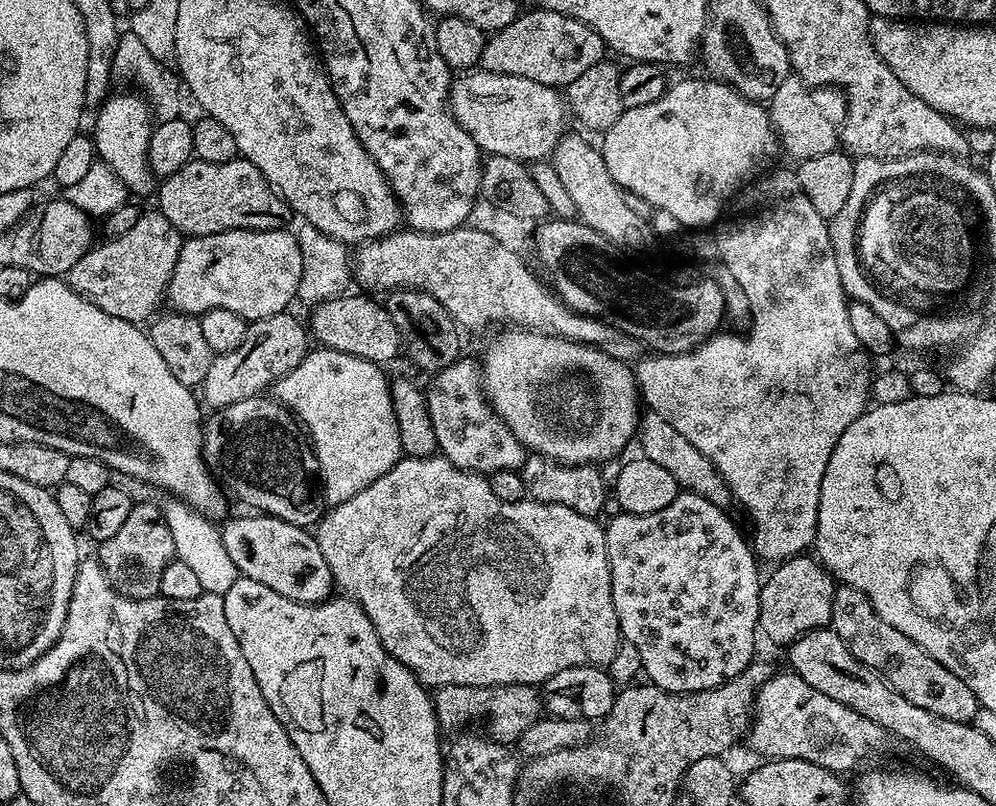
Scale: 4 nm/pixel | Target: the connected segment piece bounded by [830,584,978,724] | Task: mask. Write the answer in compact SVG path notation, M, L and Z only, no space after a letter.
M840 584L835 589L832 597L832 623L830 625L846 642L850 654L858 658L870 670L874 670L888 683L891 688L898 690L906 702L914 702L914 706L922 706L922 710L930 710L930 714L938 714L942 718L954 718L954 722L967 724L972 722L976 716L978 705L974 690L958 678L938 658L934 658L918 642L906 638L902 630L894 630L890 622L882 622L870 606L870 602L858 590L850 586Z

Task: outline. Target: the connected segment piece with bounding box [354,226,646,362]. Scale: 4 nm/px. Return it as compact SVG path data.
M461 226L453 232L418 232L415 230L397 230L376 240L367 240L355 249L354 280L361 284L361 289L372 294L387 293L397 288L417 288L429 292L456 319L461 329L488 328L491 324L500 326L519 326L533 332L546 332L550 336L561 336L579 344L590 346L610 354L610 358L635 362L645 355L645 345L629 332L623 332L617 324L608 324L595 316L584 316L581 312L573 312L563 300L557 298L546 287L539 275L535 276L524 265L524 260L512 248L507 248L496 236L483 232L480 228Z

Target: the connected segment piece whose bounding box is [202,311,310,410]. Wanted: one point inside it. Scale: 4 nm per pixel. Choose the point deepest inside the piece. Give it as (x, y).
(273, 346)

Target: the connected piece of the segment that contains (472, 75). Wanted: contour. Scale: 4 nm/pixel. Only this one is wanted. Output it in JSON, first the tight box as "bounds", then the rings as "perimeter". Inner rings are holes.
{"bounds":[450,70,566,162],"perimeter":[[[472,70],[455,81],[450,89],[450,107],[452,116],[462,126],[462,130],[466,130],[466,134],[470,134],[470,138],[474,138],[474,142],[480,148],[481,153],[491,154],[494,156],[505,156],[506,158],[514,158],[521,162],[540,162],[545,158],[551,157],[556,151],[556,144],[561,136],[565,135],[564,128],[564,112],[566,116],[566,100],[557,89],[534,82],[530,78],[518,78],[510,74],[498,74],[497,72],[485,72],[483,70]]]}

